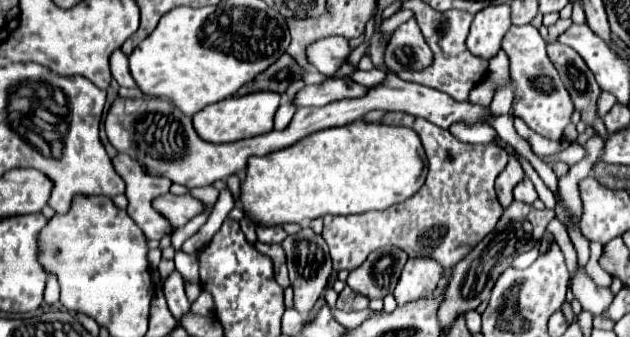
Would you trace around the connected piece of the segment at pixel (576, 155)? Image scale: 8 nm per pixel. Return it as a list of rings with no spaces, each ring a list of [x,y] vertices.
[[[574,142],[570,144],[569,147],[564,150],[564,152],[556,154],[556,156],[550,156],[550,158],[542,158],[542,160],[546,160],[546,162],[552,162],[552,160],[564,160],[564,162],[568,162],[568,164],[576,164],[582,159],[582,156],[585,155],[586,150]]]

